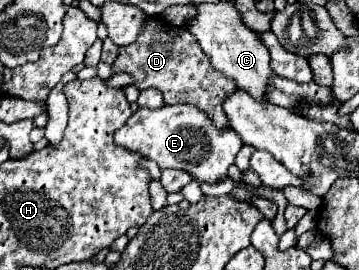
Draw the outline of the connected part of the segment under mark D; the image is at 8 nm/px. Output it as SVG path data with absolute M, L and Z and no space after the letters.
M149 19L135 43L119 47L113 71L129 73L135 79L137 89L159 89L165 105L193 103L205 113L211 113L211 121L215 121L215 125L227 125L227 117L223 117L223 109L219 109L219 97L225 97L231 89L235 89L235 83L211 67L209 57L203 53L195 35L191 35L187 27L173 27L159 19Z

